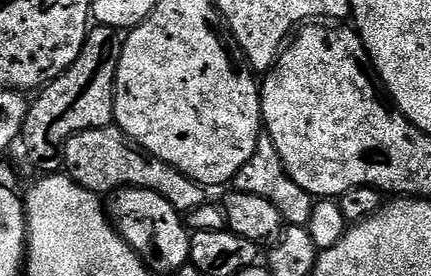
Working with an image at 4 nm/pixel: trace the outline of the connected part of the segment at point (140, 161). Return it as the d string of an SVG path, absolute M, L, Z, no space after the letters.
M116 126L87 128L84 132L76 132L65 141L64 152L64 171L89 192L113 194L123 188L146 188L167 198L167 202L171 202L171 206L175 206L175 210L182 214L195 211L205 200L206 189L202 185L140 148Z

